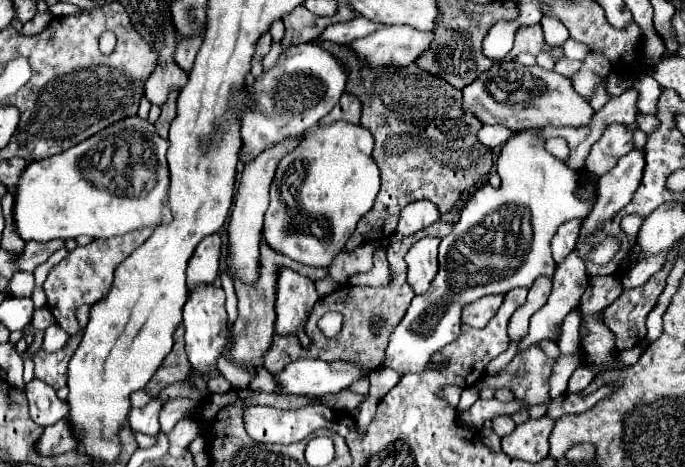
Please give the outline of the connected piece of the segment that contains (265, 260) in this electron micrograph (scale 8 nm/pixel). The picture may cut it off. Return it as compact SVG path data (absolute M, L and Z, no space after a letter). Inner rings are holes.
M264 239L260 241L260 275L258 275L258 281L252 285L246 285L242 281L234 283L236 295L238 295L238 319L232 325L230 355L232 355L232 361L238 365L262 367L260 359L262 359L266 347L272 343L272 337L276 335L276 331L274 331L274 321L276 321L274 301L276 301L276 279L278 279L280 267L290 267L292 271L298 271L313 281L325 277L328 273L327 268L304 267L304 265L288 259L286 255L280 255L278 251L270 249Z

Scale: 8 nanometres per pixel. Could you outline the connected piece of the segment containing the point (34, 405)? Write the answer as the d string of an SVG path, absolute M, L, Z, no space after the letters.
M32 379L26 385L26 395L28 395L30 417L34 423L42 427L48 427L64 419L68 413L66 401L60 401L56 397L56 391L38 379Z

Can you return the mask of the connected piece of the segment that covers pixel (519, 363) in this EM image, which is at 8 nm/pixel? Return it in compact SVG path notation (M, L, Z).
M532 343L528 349L518 353L504 371L494 376L484 376L474 386L480 390L508 387L516 399L524 399L530 407L540 405L548 401L552 365L554 359L540 349L540 343Z

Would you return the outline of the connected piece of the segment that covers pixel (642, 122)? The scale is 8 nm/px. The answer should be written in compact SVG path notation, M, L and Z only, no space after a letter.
M640 113L636 123L638 123L638 129L642 129L644 133L650 133L652 129L658 129L658 119L654 115L642 115Z

